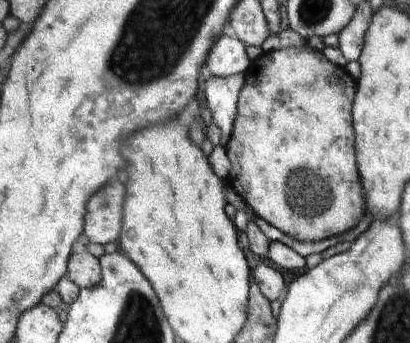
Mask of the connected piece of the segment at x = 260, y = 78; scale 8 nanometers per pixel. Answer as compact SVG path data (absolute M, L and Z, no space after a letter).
M306 44L269 52L256 52L249 68L244 72L244 78L246 84L244 84L244 88L239 94L236 118L234 118L234 126L232 126L232 136L230 136L230 140L225 146L226 154L231 162L230 172L228 172L225 179L226 184L244 200L249 208L252 208L256 215L266 220L274 228L284 232L284 234L292 236L294 240L318 242L352 230L366 213L366 200L364 200L364 192L362 192L361 174L358 174L357 155L354 150L352 98L356 94L356 88L354 88L352 78L346 74L346 69L331 63L325 57L325 54L313 50Z

